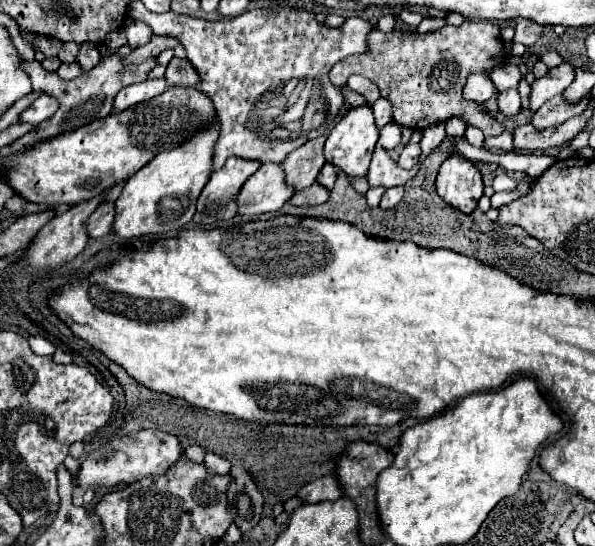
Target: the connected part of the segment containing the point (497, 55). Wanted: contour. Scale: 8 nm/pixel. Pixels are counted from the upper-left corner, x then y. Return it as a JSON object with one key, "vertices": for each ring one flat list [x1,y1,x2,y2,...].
{"vertices":[[465,20,461,26,443,26,441,30,419,34,419,32,403,32,403,30,393,30,393,32,381,32,381,30,371,30,367,34,367,52,363,54,353,54,347,56,345,60,337,62,329,78,335,86,343,86,349,78,349,74,361,74,375,82,381,90,381,96,387,98,393,104,393,120,399,126,407,126,413,130,423,130,431,124,445,122,449,118,459,118,467,126,479,128,485,136,499,136,503,132,503,124,499,124,495,118,489,118,479,104,475,102,463,102,461,98,461,88,465,86,465,80,469,74,491,74,493,68,501,68,507,62,507,54,503,48,501,40,501,28,493,22,471,22]]}

